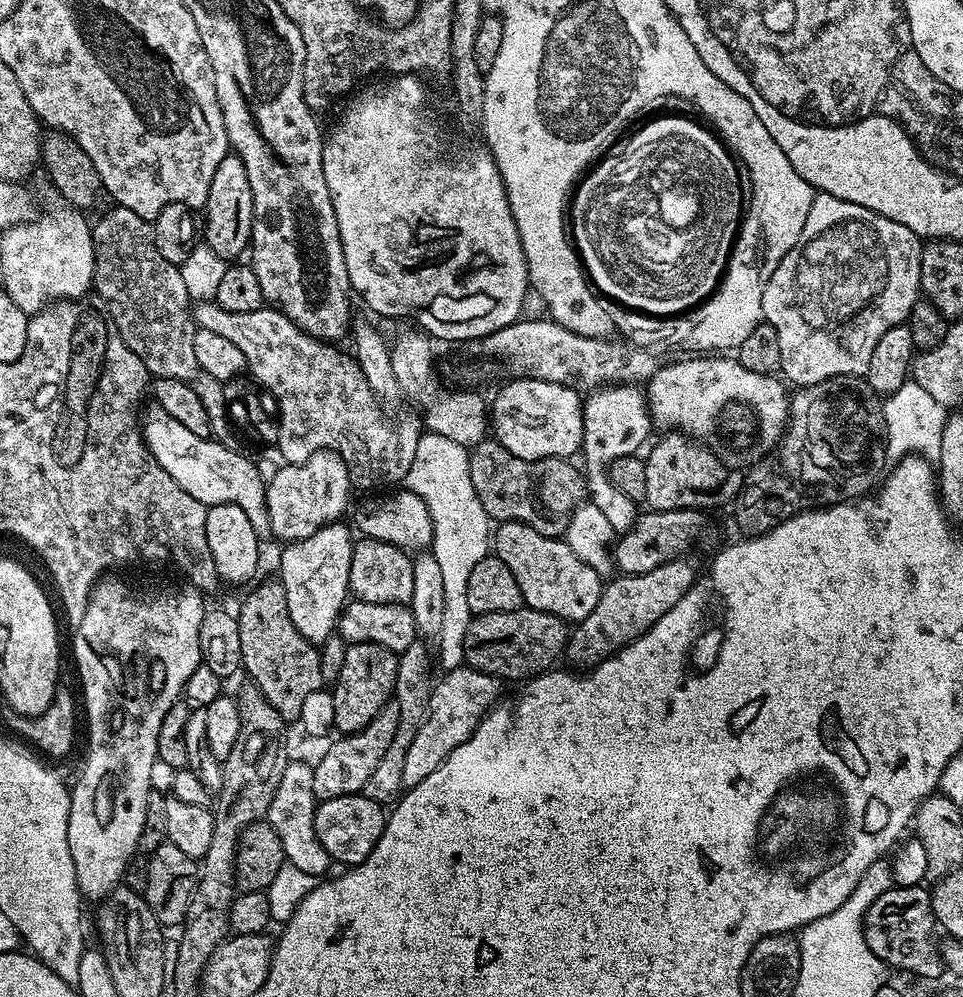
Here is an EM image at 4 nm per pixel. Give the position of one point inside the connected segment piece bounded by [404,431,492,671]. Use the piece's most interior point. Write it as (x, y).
(461, 530)

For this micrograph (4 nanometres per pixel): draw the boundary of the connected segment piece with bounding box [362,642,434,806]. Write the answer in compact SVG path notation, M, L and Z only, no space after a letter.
M423 642L411 644L405 652L399 653L398 678L396 679L396 691L394 699L398 704L399 721L397 733L390 742L385 756L374 769L374 774L369 778L363 788L363 795L377 800L381 806L387 805L387 800L395 801L402 792L402 758L406 758L406 750L424 720L428 710L428 700L432 696L434 687L434 676L428 673L428 648Z

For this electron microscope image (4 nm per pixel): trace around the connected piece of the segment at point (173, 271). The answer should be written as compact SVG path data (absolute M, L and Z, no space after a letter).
M112 206L100 221L92 224L92 241L96 267L94 292L104 300L108 317L114 322L114 326L118 326L122 342L126 342L126 346L130 346L130 350L138 354L138 358L142 358L146 370L153 377L178 378L189 382L196 380L200 372L194 358L194 334L197 326L192 319L186 282L182 282L180 265L166 262L166 258L158 254L151 223L134 214L134 210Z

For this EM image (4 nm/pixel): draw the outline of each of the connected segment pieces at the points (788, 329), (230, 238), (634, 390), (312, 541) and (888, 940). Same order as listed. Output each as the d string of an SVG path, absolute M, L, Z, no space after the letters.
M816 192L812 198L810 214L806 214L806 226L802 226L802 234L796 245L778 262L778 270L770 274L770 282L766 282L766 290L762 294L762 310L764 320L774 330L778 330L778 346L782 349L782 362L780 372L783 379L792 386L817 384L826 382L835 376L864 376L870 366L870 354L874 354L874 346L878 346L878 338L886 334L894 326L907 321L910 310L921 299L920 290L920 250L921 237L916 236L902 222L894 222L874 210L866 210L866 206L858 206L854 202L846 202L842 198L834 198L825 192Z
M229 154L218 162L218 170L214 170L214 178L210 182L210 194L202 209L203 243L226 262L235 261L249 251L252 243L252 195L250 194L250 178L246 174L246 166L242 166L242 158Z
M635 383L614 384L587 393L584 400L582 472L586 477L586 492L590 503L602 510L602 515L610 521L613 533L623 534L632 529L632 523L638 515L638 504L628 500L626 494L612 484L609 468L620 456L637 455L641 451L639 448L643 449L649 443L648 435L651 432L654 432L654 425L648 413L648 397L643 387Z
M339 520L320 527L310 538L295 540L283 547L278 579L286 593L291 622L311 644L323 645L333 635L339 615L349 599L353 543L351 529Z
M920 884L905 888L893 886L874 898L864 915L866 946L874 950L878 959L889 969L901 968L924 980L936 980L946 972L942 948L938 940L936 944L935 932L938 932L938 925L932 913L932 894Z

